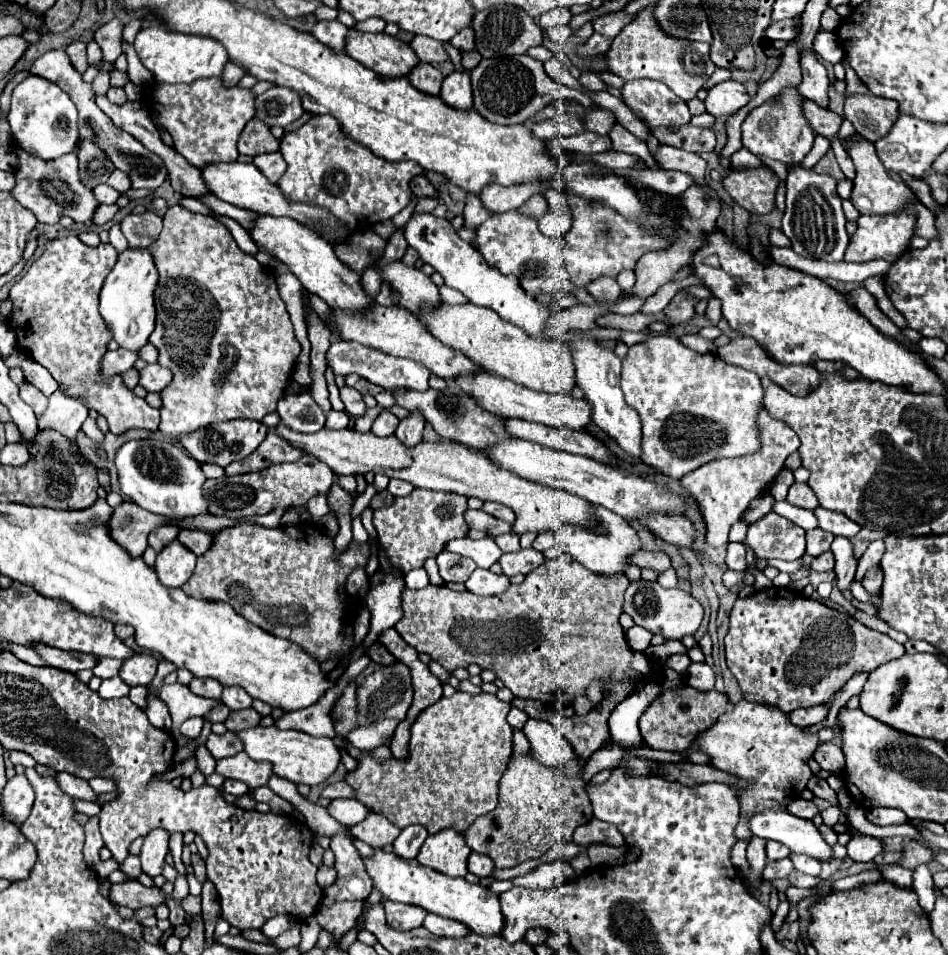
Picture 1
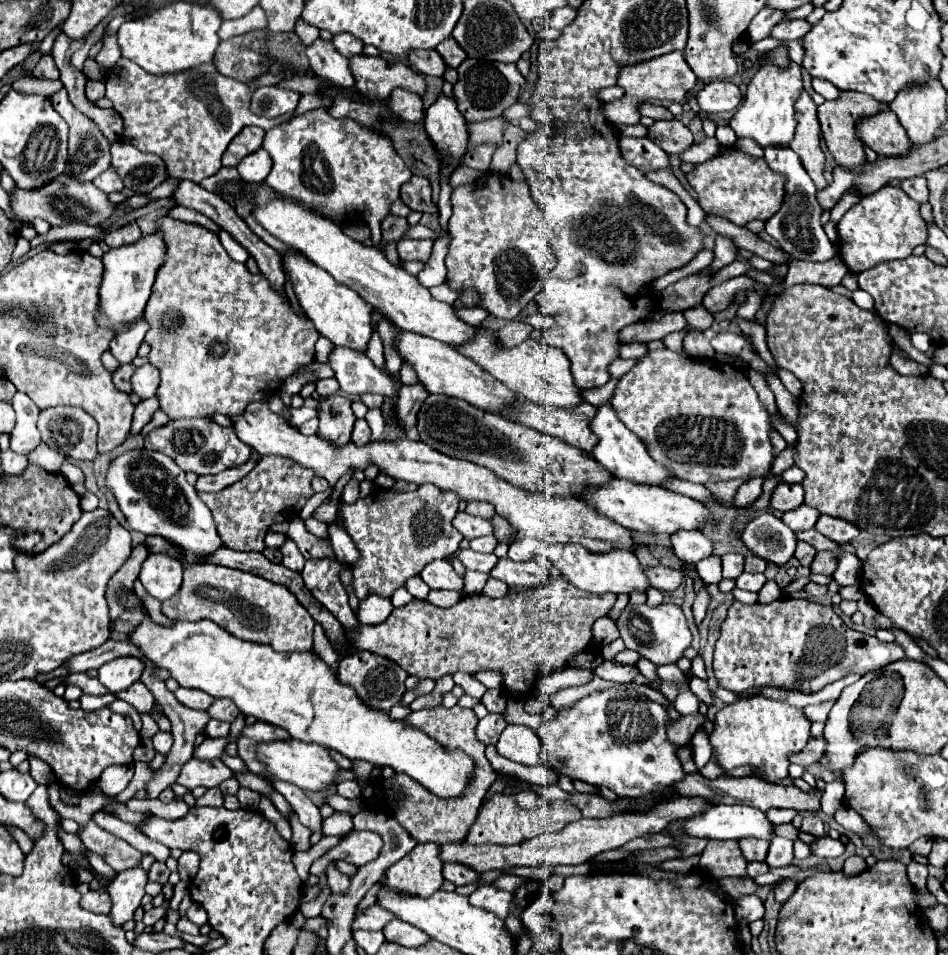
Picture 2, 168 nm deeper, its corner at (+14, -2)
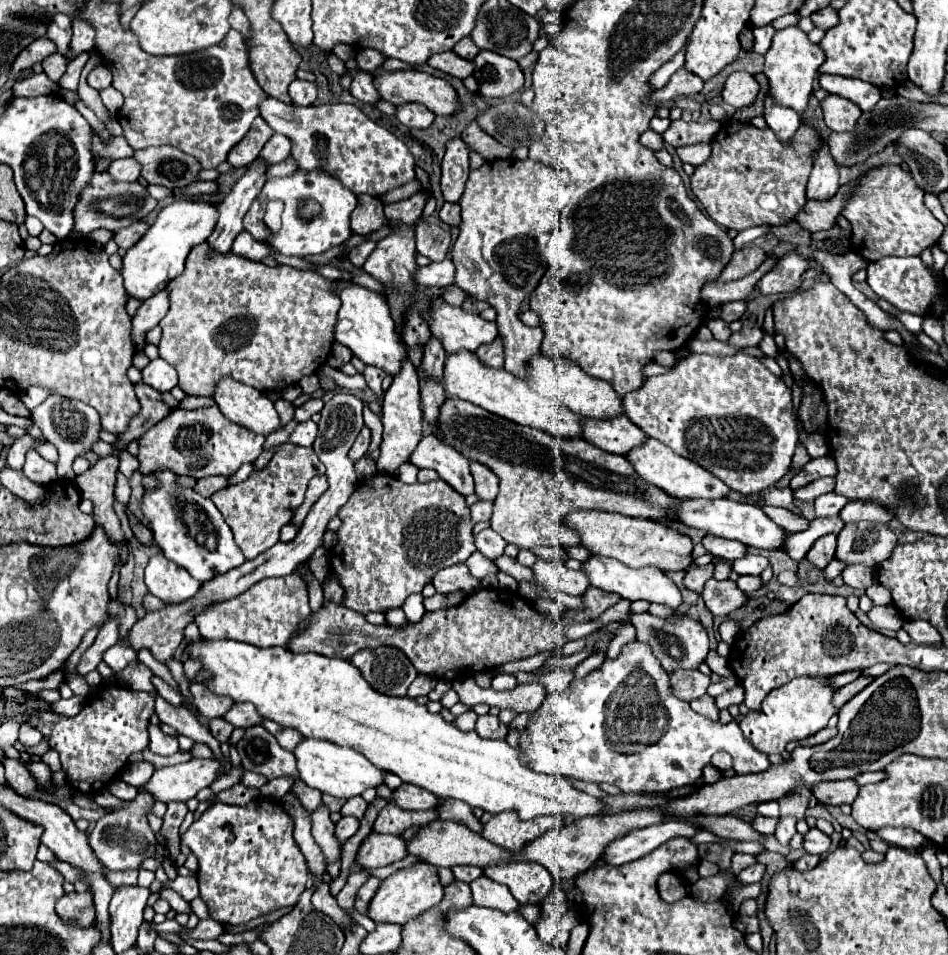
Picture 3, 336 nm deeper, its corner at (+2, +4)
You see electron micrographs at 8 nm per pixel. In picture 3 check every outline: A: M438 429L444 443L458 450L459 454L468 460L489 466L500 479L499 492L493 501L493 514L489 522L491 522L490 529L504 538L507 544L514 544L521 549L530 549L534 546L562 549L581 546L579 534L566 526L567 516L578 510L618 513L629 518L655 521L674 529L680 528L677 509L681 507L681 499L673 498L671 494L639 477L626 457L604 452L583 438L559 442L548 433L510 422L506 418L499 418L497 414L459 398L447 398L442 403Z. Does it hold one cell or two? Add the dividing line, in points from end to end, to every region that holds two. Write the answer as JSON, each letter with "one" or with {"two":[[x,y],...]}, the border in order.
{"A":"one"}

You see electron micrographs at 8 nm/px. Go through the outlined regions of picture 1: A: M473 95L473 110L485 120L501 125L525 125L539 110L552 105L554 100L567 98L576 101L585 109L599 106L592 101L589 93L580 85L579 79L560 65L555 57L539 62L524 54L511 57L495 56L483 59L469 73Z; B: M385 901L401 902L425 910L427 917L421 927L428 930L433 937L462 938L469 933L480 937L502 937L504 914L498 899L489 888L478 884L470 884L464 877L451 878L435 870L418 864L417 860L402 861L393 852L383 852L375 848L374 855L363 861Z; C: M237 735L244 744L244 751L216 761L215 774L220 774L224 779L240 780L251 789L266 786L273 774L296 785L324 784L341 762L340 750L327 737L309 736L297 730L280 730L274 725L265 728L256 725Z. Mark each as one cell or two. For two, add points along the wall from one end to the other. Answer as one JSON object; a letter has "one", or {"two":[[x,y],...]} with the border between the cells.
{"A":{"two":[[543,63],[543,69],[553,79],[568,87],[584,91]]},"B":{"two":[[427,913],[435,913],[438,916],[449,917],[452,920],[458,921],[469,932]]},"C":{"two":[[243,752],[253,760],[266,761],[271,766],[273,773]]}}

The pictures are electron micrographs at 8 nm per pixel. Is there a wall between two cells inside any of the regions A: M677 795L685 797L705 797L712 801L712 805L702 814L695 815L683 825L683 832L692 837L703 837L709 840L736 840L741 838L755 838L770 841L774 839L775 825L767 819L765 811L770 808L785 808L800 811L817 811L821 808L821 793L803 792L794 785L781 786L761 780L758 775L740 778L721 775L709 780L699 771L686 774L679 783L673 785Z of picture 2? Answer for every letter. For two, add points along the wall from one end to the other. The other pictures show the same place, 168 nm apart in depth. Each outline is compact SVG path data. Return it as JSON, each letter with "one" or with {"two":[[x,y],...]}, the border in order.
{"A":{"two":[[712,804],[743,803],[758,807],[764,811]]}}

